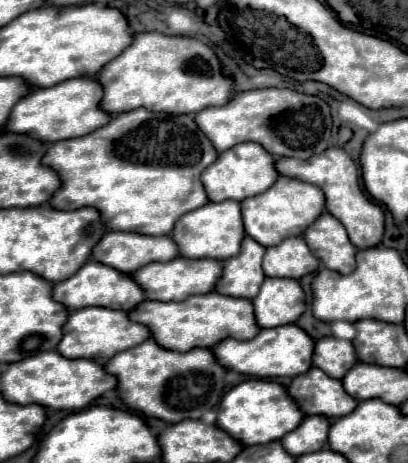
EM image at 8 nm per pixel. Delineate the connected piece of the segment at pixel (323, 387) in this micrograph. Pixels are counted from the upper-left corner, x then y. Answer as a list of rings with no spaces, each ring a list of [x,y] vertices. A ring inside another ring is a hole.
[[[310,368],[306,374],[300,374],[292,380],[292,384],[288,386],[288,394],[298,402],[298,406],[304,410],[304,414],[320,414],[326,418],[340,418],[346,416],[348,412],[352,412],[352,408],[356,408],[356,400],[352,400],[352,396],[348,396],[348,392],[344,392],[344,386],[340,380],[330,378],[326,372],[322,372],[320,368]]]

